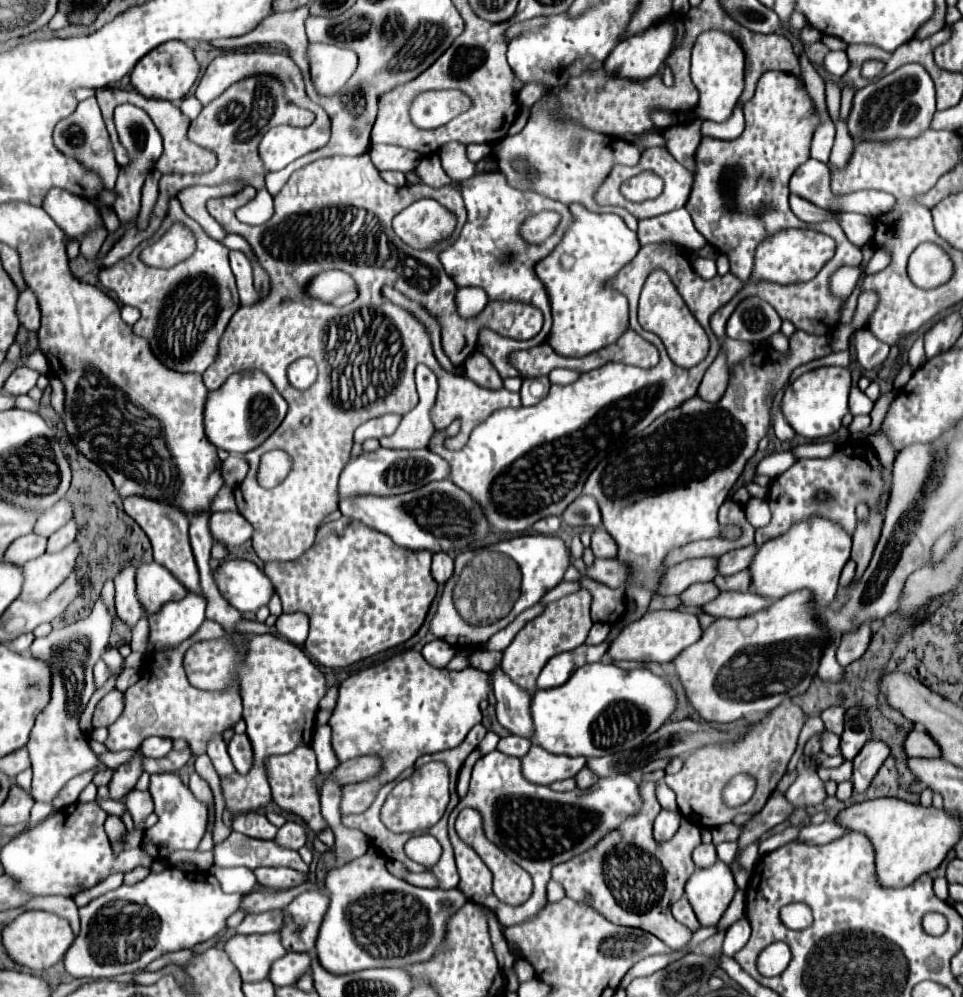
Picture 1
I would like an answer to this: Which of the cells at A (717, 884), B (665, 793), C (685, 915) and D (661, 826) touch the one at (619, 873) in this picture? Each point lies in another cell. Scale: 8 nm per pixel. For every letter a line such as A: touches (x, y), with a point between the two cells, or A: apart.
A: touches (687, 880)
B: touches (654, 793)
C: touches (682, 923)
D: touches (668, 839)

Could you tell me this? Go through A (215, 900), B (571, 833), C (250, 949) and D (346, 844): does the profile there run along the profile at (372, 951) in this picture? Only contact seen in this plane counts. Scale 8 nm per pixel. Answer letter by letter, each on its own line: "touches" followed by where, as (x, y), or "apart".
A: apart
B: touches (463, 893)
C: apart
D: touches (351, 860)

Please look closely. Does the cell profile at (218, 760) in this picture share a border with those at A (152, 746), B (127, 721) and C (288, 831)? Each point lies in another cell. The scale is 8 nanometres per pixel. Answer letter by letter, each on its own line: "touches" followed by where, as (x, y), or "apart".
A: apart
B: touches (210, 739)
C: apart

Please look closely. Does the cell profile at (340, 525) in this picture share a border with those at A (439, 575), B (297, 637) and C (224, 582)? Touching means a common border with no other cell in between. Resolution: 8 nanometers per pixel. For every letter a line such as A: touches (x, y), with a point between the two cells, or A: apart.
A: touches (431, 572)
B: touches (308, 622)
C: touches (269, 579)

